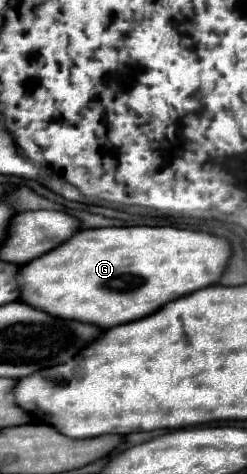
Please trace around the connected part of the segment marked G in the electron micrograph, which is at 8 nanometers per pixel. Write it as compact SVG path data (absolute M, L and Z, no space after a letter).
M123 226L79 230L63 244L55 246L37 260L31 260L19 268L19 300L55 318L95 324L101 330L107 330L109 326L149 316L169 300L215 284L221 278L229 262L229 256L231 246L227 240L205 232L191 232L171 226Z

